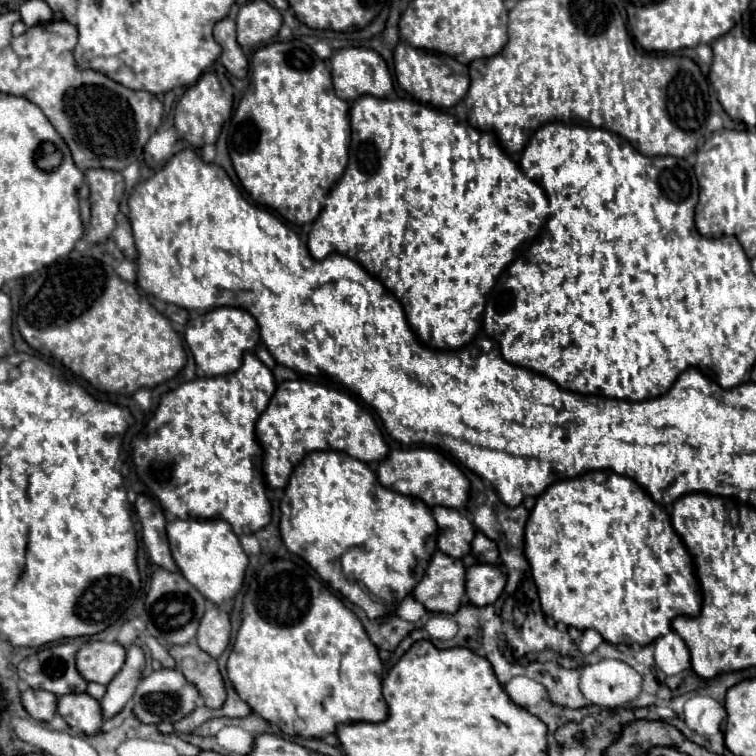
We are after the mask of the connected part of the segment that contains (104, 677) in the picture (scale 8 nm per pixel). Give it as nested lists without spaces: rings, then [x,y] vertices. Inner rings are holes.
[[[89,642],[85,648],[79,650],[77,654],[77,666],[79,674],[87,682],[97,682],[97,684],[109,684],[115,674],[123,668],[125,662],[125,648],[117,642]]]

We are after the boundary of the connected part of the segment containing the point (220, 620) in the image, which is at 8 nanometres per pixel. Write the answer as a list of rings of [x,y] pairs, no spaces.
[[[209,606],[199,624],[197,644],[201,650],[219,658],[231,640],[231,620],[217,606]]]

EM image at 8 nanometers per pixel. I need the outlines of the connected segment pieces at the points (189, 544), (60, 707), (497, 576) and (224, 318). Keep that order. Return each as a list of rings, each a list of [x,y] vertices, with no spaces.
[[[173,520],[167,524],[167,536],[175,564],[187,582],[197,588],[209,602],[221,604],[235,598],[243,586],[249,558],[243,552],[239,538],[225,520]]]
[[[65,694],[57,700],[57,712],[65,718],[65,722],[83,732],[85,736],[95,736],[101,732],[105,722],[101,704],[89,694]]]
[[[473,564],[467,568],[467,596],[475,606],[493,604],[507,584],[507,576],[491,564]]]
[[[217,308],[207,314],[197,314],[195,320],[187,324],[185,342],[193,352],[196,366],[208,377],[233,374],[243,362],[243,354],[255,350],[261,342],[261,332],[257,320],[241,308]]]

